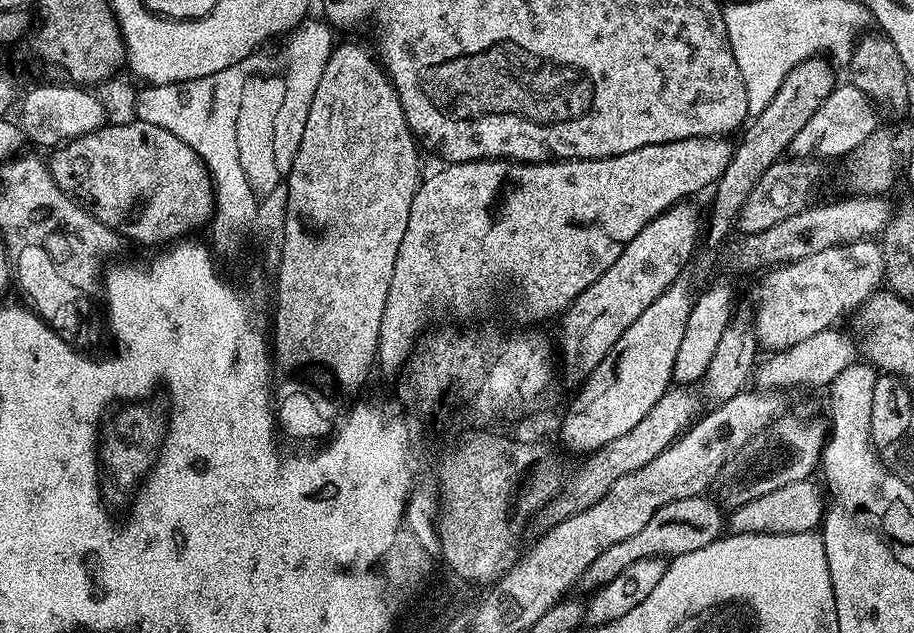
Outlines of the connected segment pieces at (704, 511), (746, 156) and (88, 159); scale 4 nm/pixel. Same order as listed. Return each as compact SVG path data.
M701 494L666 502L666 506L662 506L662 510L658 510L654 518L650 518L650 522L646 522L646 526L638 530L638 534L633 534L631 538L625 538L615 546L602 550L602 554L598 554L598 558L594 558L594 562L590 562L590 566L586 566L586 570L581 574L579 587L595 590L613 581L626 566L633 565L639 559L650 556L671 558L690 554L694 550L702 550L702 546L710 546L719 540L726 528L726 516L721 505L715 499L712 501L707 500L708 498L707 495Z
M823 57L808 59L806 62L800 63L783 80L775 97L770 100L770 105L762 110L762 114L753 117L752 126L745 127L747 130L742 138L742 143L738 142L735 145L730 165L727 166L714 186L716 192L704 238L704 242L707 242L708 245L720 245L729 236L730 230L735 229L740 211L744 207L746 198L753 192L758 178L773 162L785 155L794 136L802 130L802 127L807 124L814 112L820 108L823 100L833 90L836 79L834 79L831 67L833 68L833 65Z
M137 118L130 120L129 124L105 123L103 128L57 147L51 153L52 160L47 161L48 171L66 195L123 239L125 236L140 244L179 241L198 226L205 225L213 215L214 191L208 167L189 144L169 130Z

